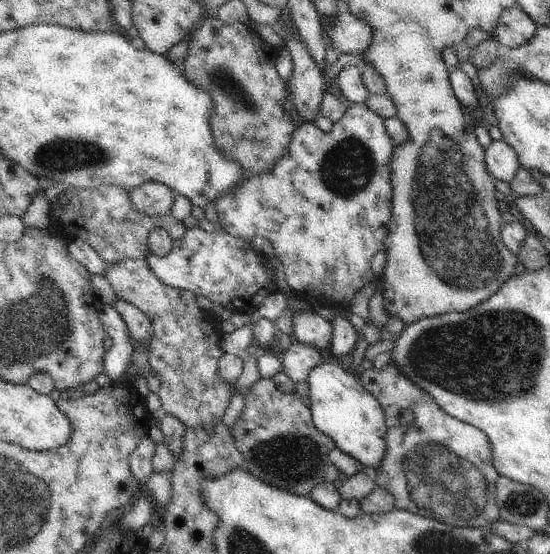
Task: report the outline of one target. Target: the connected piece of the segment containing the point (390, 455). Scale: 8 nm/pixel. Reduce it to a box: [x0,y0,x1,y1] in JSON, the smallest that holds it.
[358,362,501,530]

